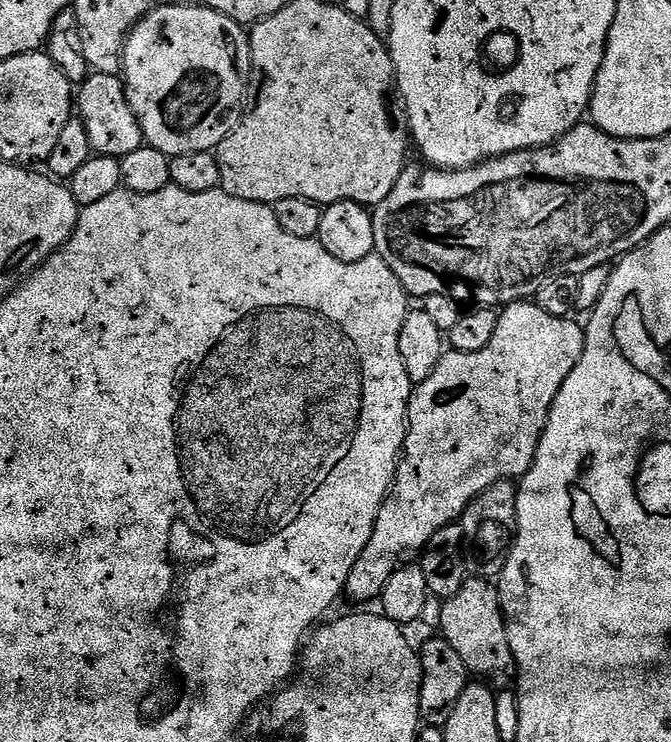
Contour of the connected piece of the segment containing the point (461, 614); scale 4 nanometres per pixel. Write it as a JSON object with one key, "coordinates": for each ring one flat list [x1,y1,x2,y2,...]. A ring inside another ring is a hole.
{"coordinates":[[469,578,462,590,444,601,439,631,443,639,458,650,458,658,473,677,483,678,489,685,504,684,513,679,516,663,504,625,504,611,500,605,500,589,491,579]]}

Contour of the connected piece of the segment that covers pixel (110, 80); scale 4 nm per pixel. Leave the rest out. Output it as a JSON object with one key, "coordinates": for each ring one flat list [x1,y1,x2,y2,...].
{"coordinates":[[92,72,78,88,78,118,86,126,93,153,98,156,122,158,145,147,146,141,138,118,126,98,124,81,120,76]]}

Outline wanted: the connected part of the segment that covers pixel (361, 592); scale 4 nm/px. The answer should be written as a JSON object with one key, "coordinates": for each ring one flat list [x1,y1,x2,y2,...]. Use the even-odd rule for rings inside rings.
{"coordinates":[[517,302,509,304,498,315,498,330,494,330,494,338,490,338,490,346,486,350,477,352,445,351,444,357,434,366,434,374,426,378,426,382,415,385,412,389,412,397,408,403,408,437,404,440,404,450,400,454,400,463,396,465,396,477,392,483,392,489,384,500,382,510,378,510,378,522,374,522,374,534,370,534,370,542,366,542,366,550,362,550,362,558,354,562,354,570,350,570,350,578,346,582,344,591,347,599,379,601,380,592,390,582,390,574,398,570,404,564,411,564,423,552,426,542,438,534,447,524,455,524,463,517,464,512,490,486,494,486,500,480,519,481,530,470,530,466,536,457,536,451,540,445,542,434,546,430,546,422,550,410,554,406,554,398,558,398,558,390,562,390,562,382,570,378,570,370,578,366,578,358,582,358,584,349,584,328,575,324,575,319,567,316,555,316,546,314,535,302]]}

